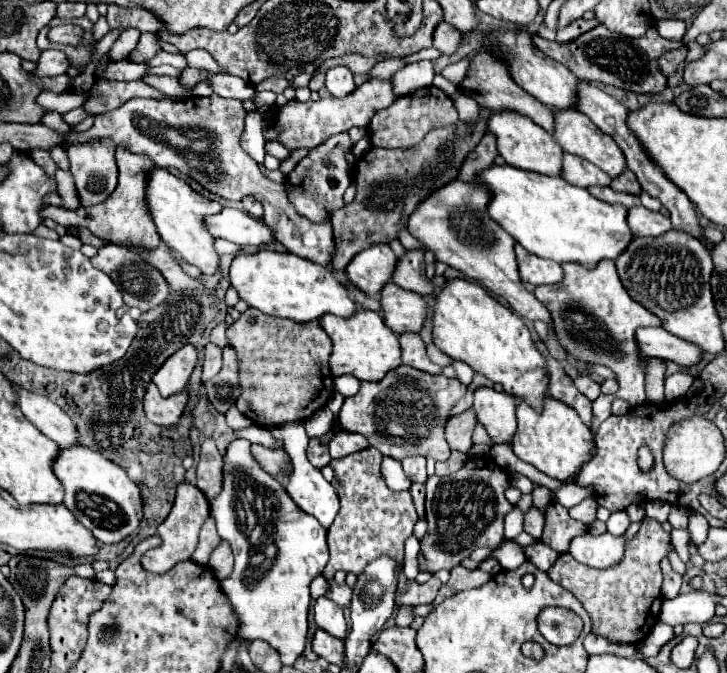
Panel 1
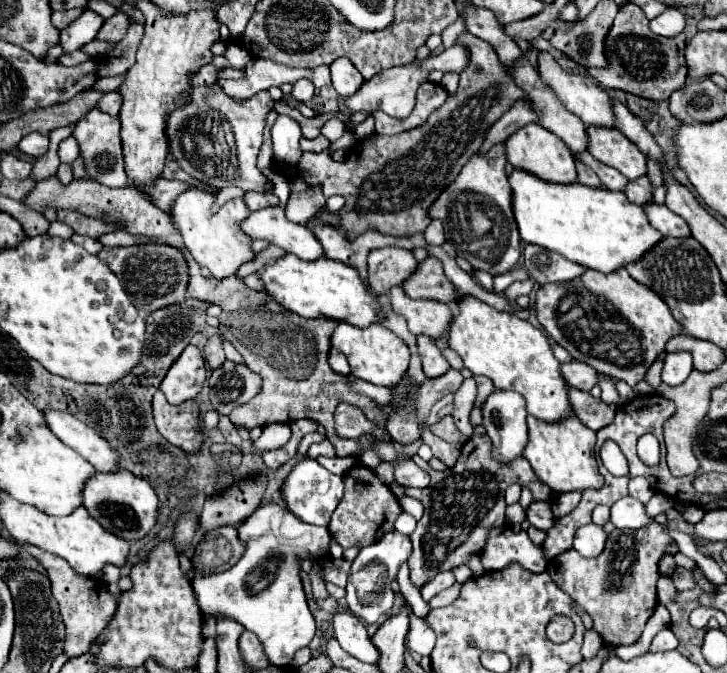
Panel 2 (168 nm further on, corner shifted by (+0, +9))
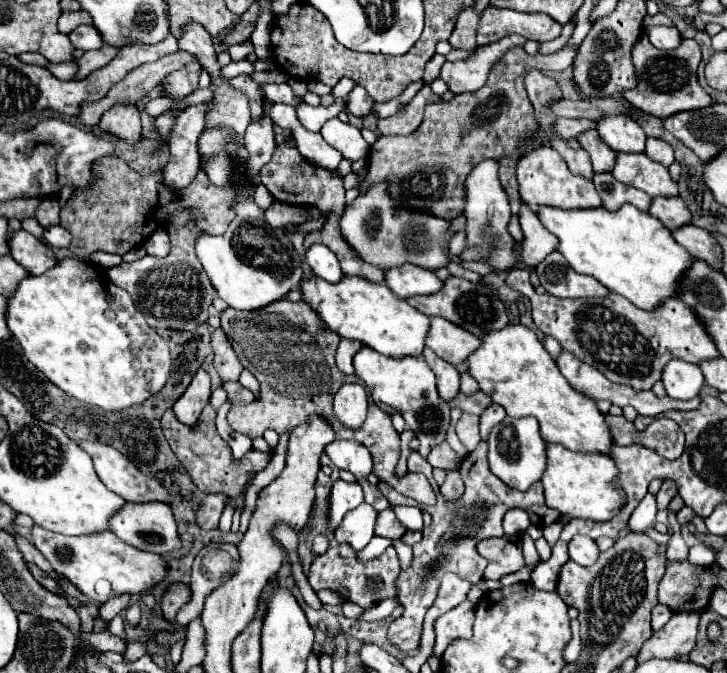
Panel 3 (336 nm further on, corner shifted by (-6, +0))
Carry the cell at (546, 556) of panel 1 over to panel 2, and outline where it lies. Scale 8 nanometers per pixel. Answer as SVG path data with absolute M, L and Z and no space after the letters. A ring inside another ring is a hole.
M510 523L494 527L488 533L486 547L482 551L482 565L486 571L500 571L518 563L522 569L540 573L546 569L542 547L536 547L524 529L514 531Z

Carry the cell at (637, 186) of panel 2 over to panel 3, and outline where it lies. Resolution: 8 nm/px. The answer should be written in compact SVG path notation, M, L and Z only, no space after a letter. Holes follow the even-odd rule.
M654 198L648 212L656 216L668 230L690 224L690 212L682 198Z

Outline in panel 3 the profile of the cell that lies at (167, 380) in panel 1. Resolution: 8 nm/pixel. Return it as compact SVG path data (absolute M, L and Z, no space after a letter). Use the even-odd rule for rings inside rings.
M198 368L198 372L194 374L190 386L186 388L186 392L174 402L172 410L176 414L176 418L182 422L182 424L188 424L188 426L194 426L202 408L208 404L208 398L210 398L210 376L204 368Z

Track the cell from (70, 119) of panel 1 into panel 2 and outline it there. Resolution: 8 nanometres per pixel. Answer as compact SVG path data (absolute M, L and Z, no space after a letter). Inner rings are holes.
M118 91L106 93L106 95L100 99L100 105L98 105L98 109L104 109L106 113L112 113L112 115L118 115L120 107L122 107L122 95L120 95Z

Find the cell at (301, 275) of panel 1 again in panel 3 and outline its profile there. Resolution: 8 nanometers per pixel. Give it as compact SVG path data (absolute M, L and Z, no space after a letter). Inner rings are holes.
M312 276L300 282L300 294L304 304L308 304L326 326L340 334L342 338L358 340L380 354L386 356L418 356L424 350L424 338L430 326L430 318L412 308L406 300L394 296L386 284L366 282L358 276L342 276L342 282L322 282L322 278Z

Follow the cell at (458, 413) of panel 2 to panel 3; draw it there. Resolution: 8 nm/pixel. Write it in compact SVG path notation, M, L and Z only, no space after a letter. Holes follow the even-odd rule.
M462 414L458 424L456 424L456 434L460 438L460 442L464 444L466 450L474 450L480 442L480 434L478 434L478 416L470 416L470 414Z

